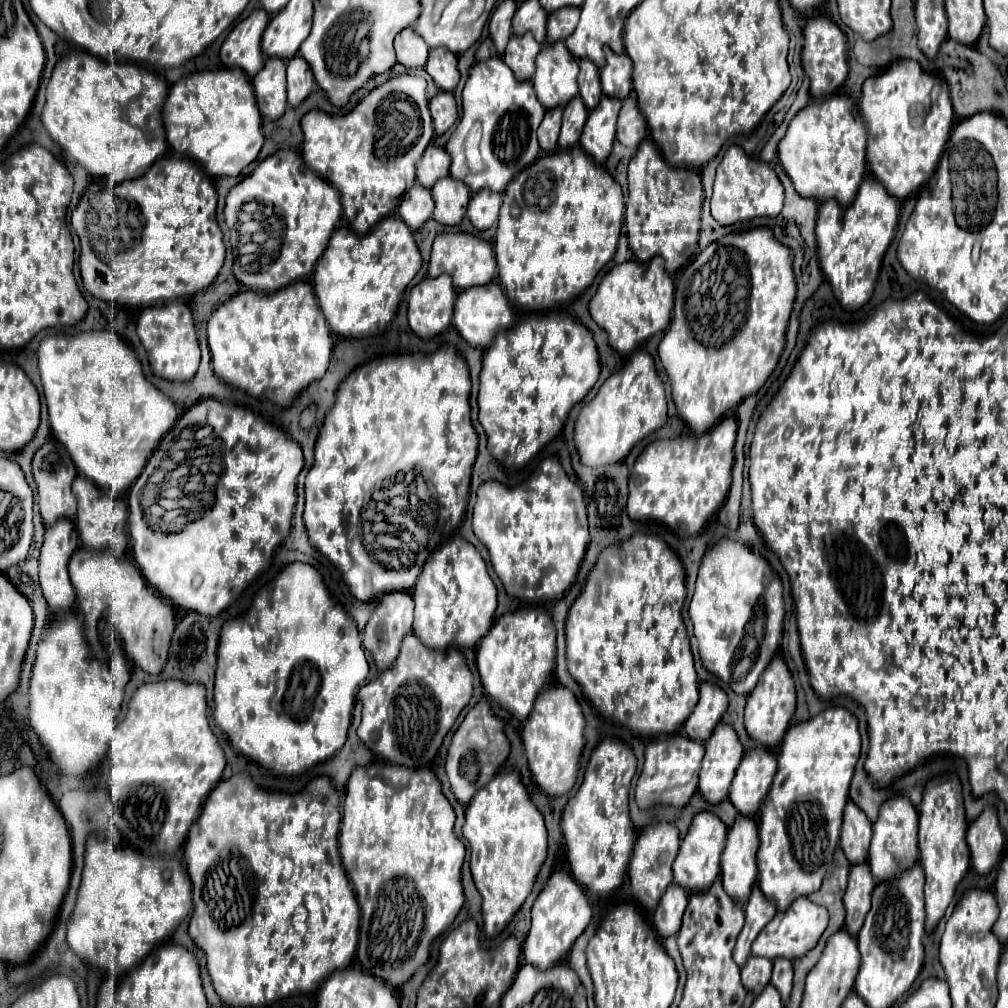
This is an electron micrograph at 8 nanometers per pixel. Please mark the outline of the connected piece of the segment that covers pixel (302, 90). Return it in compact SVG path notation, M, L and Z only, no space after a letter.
M296 56L288 62L288 104L298 106L314 88L312 70L308 70L308 62Z

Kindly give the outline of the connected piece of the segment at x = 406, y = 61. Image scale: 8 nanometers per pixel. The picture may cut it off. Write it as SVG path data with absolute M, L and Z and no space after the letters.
M404 28L404 30L396 36L394 48L396 48L398 62L404 64L406 68L424 66L424 64L426 64L428 46L424 44L424 40L422 40L412 28Z

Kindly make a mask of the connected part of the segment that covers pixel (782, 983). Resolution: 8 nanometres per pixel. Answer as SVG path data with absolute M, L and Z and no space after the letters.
M776 958L770 982L778 988L782 1002L788 1002L788 996L790 996L790 990L792 990L792 976L794 976L792 962L784 960L784 958Z

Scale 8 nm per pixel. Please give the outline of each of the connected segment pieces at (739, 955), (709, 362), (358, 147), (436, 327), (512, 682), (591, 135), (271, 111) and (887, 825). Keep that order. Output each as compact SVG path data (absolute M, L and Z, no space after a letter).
M754 884L752 894L744 906L744 912L746 912L746 922L738 934L736 948L734 948L734 960L738 966L744 964L744 960L750 954L750 946L752 946L754 938L774 918L774 914L778 910L776 910L776 904L772 900L764 898L764 894L760 894L760 888Z
M754 228L748 232L732 232L722 236L720 240L708 244L690 264L680 270L672 326L668 326L658 344L658 356L672 384L672 400L676 410L694 434L710 430L746 396L756 394L778 364L796 296L792 264L792 250L778 242L770 228Z
M408 74L394 76L376 86L348 114L334 116L314 108L302 116L300 126L304 132L304 164L336 186L344 216L360 236L368 234L372 226L400 204L402 194L416 180L416 162L434 136L426 80Z
M448 274L440 278L424 278L410 290L408 322L420 338L444 332L452 320L456 288Z
M528 606L500 616L478 644L476 666L486 696L494 700L496 706L508 708L514 718L524 720L538 692L554 678L556 628L550 614L540 606Z
M602 96L600 106L596 106L596 110L590 110L588 114L584 132L580 136L580 146L598 164L604 164L604 160L612 150L620 106L622 106L622 100Z
M264 62L264 68L252 78L254 94L262 116L278 120L286 108L286 62Z
M890 798L880 806L880 816L874 822L874 836L870 844L868 864L876 882L892 880L902 868L912 866L918 860L918 812L910 798Z

